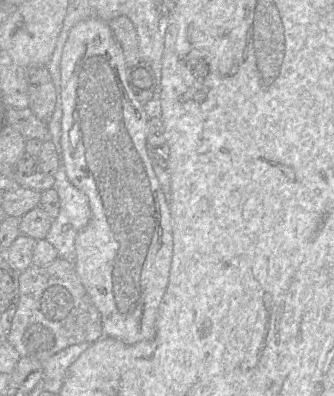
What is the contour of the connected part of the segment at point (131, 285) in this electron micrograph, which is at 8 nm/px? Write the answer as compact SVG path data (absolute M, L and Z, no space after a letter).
M88 18L76 23L69 31L60 61L61 74L61 164L68 180L86 195L91 210L88 224L77 234L75 239L76 259L74 267L91 302L101 315L104 336L114 338L131 345L150 340L156 333L156 320L161 300L165 294L172 262L173 236L170 209L153 171L147 154L147 117L143 105L134 97L127 86L127 65L120 44L115 39L107 22L99 18Z

